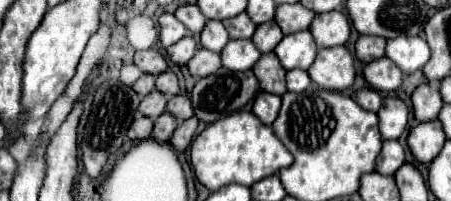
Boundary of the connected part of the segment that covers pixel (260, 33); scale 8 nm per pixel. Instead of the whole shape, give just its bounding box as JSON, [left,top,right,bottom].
[252,22,284,54]

